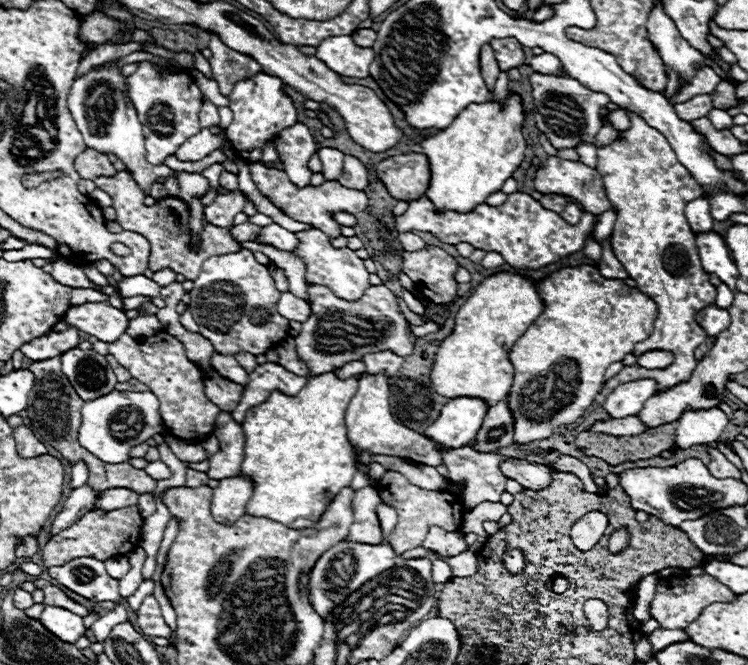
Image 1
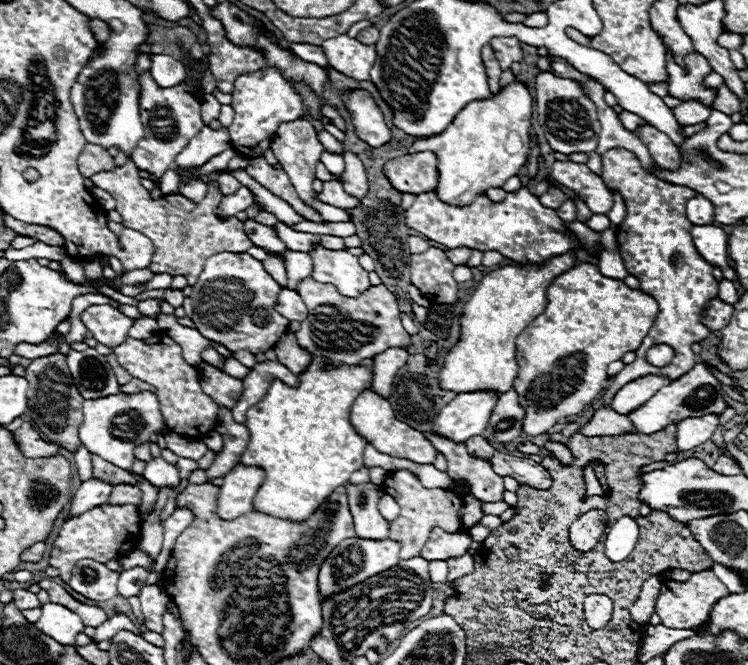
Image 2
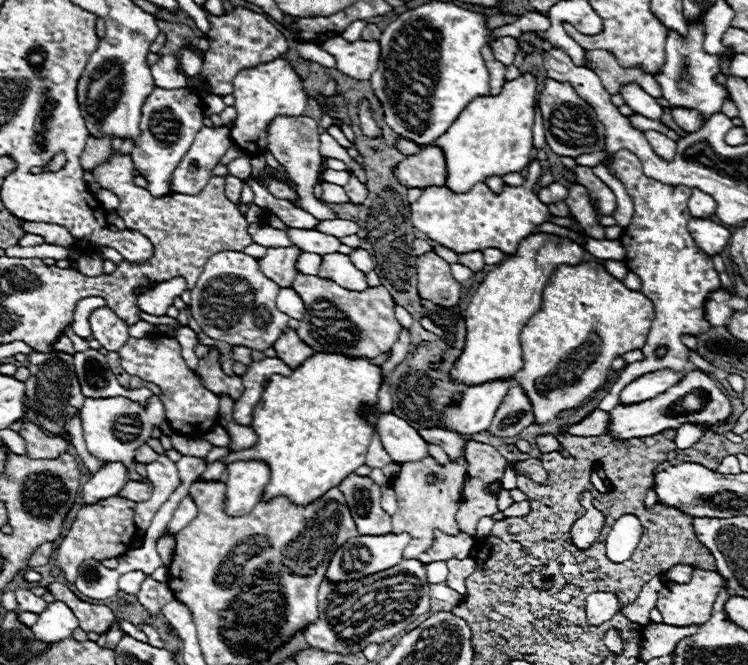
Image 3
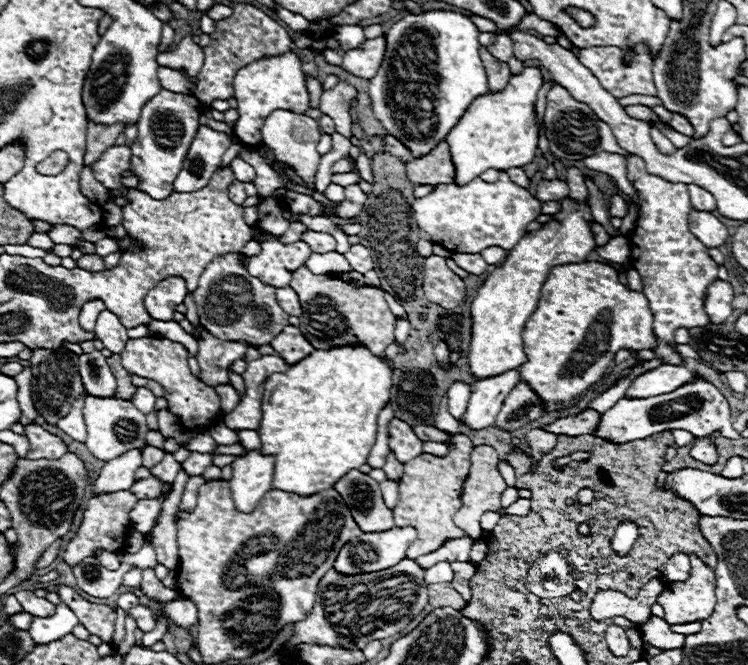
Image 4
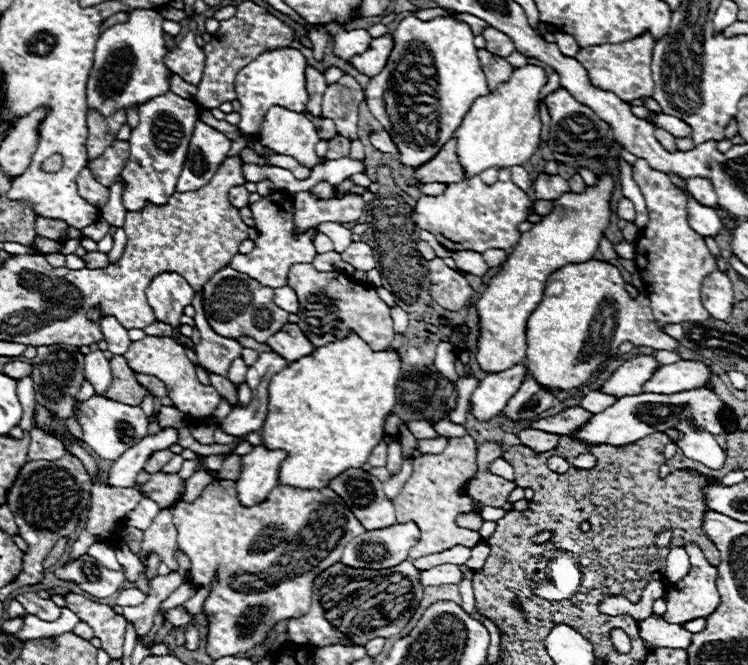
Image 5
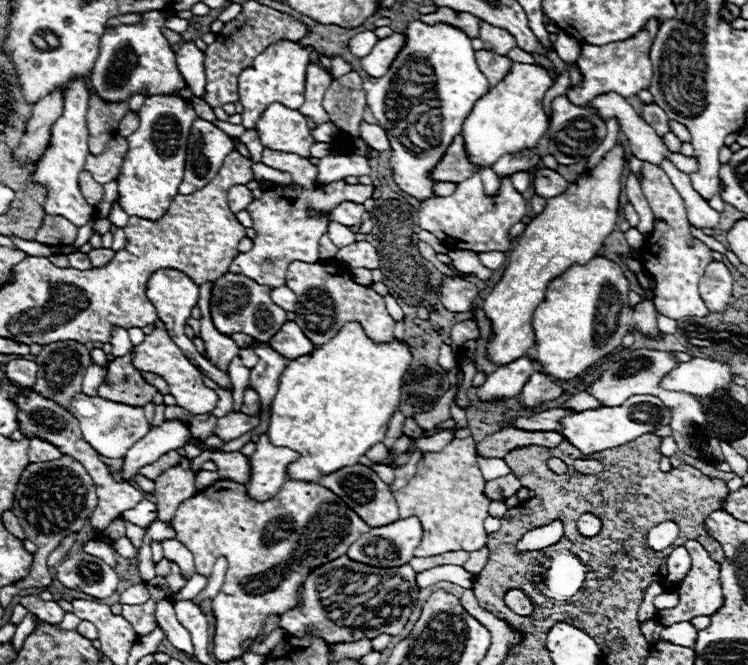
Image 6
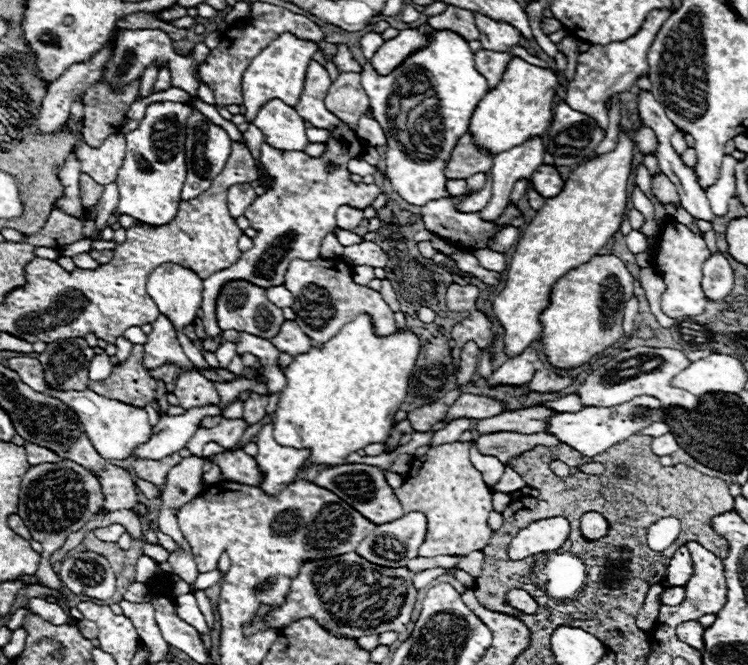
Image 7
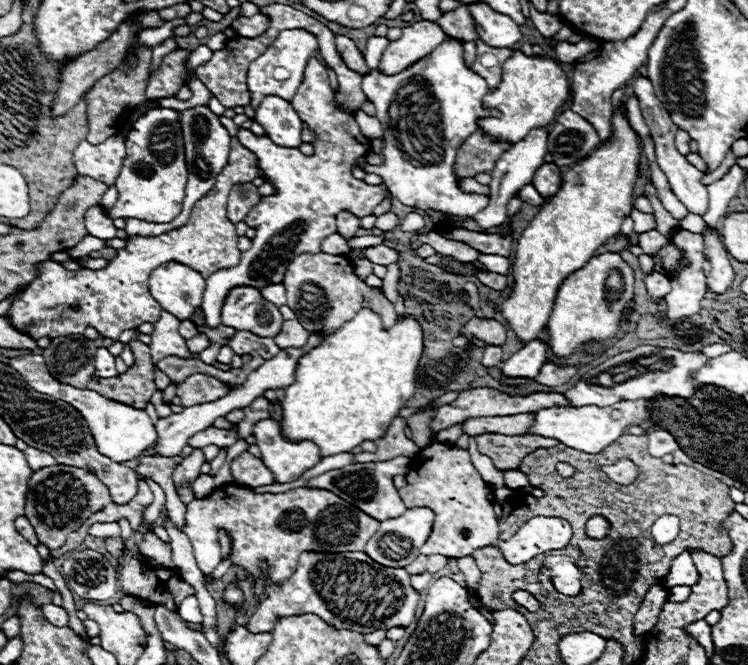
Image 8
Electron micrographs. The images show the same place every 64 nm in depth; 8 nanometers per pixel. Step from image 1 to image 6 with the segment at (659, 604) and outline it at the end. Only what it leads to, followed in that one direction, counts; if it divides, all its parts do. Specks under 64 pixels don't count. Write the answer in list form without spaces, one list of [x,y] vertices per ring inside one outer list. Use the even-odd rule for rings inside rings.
[[[686,542],[684,548],[688,550],[688,554],[692,558],[692,568],[690,568],[688,576],[676,586],[678,604],[674,608],[658,612],[660,624],[676,624],[676,622],[692,620],[696,616],[712,616],[724,604],[722,586],[720,586],[720,578],[718,578],[720,576],[720,564],[716,564],[698,542]]]

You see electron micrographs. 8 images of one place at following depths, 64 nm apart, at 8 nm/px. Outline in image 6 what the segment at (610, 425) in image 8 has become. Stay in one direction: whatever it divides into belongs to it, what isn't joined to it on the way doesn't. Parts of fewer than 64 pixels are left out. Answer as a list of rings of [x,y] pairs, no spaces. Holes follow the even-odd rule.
[[[632,396],[620,406],[604,406],[598,410],[584,410],[584,412],[578,412],[576,416],[568,416],[568,420],[564,420],[562,436],[566,440],[570,440],[570,444],[580,448],[584,454],[602,452],[606,448],[622,446],[642,434],[650,434],[656,430],[656,426],[670,424],[670,416],[662,414],[662,412],[666,412],[666,408],[662,406],[660,398]]]

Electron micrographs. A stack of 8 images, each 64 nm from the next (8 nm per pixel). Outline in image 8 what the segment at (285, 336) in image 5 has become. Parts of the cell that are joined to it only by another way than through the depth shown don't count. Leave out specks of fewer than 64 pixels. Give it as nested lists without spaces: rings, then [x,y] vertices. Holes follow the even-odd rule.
[[[286,320],[282,324],[280,334],[274,338],[274,342],[280,344],[282,350],[284,348],[302,348],[302,346],[306,346],[308,338],[310,338],[310,334],[304,332],[304,328],[298,320]]]

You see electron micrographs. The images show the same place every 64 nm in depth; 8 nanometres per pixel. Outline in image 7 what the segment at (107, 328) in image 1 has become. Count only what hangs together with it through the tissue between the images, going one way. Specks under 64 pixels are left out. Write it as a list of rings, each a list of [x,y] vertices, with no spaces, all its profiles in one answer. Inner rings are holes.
[[[118,336],[114,344],[116,344],[116,354],[114,356],[118,360],[126,360],[128,354],[130,354],[130,350],[132,350],[132,342],[128,342],[124,336]]]

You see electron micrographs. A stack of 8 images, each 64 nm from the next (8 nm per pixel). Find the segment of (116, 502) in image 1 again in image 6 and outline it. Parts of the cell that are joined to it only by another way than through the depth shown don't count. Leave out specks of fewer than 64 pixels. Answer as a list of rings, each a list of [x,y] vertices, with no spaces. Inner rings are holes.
[[[188,458],[182,460],[180,466],[168,468],[168,472],[162,472],[154,480],[154,498],[158,506],[158,518],[172,522],[172,516],[184,500],[192,498],[196,494],[194,490],[194,474],[188,470]]]

